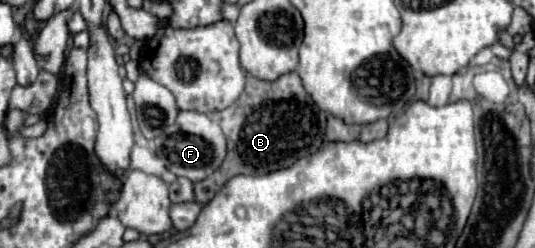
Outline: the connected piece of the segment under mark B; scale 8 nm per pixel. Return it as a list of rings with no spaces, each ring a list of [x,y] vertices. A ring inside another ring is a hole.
[[[296,72],[284,74],[274,82],[264,82],[248,74],[246,88],[236,104],[222,112],[214,112],[216,120],[228,138],[228,154],[224,164],[206,180],[194,184],[196,202],[206,204],[220,192],[220,188],[238,174],[264,174],[292,166],[298,158],[312,154],[320,148],[326,130],[326,112],[306,94]]]

